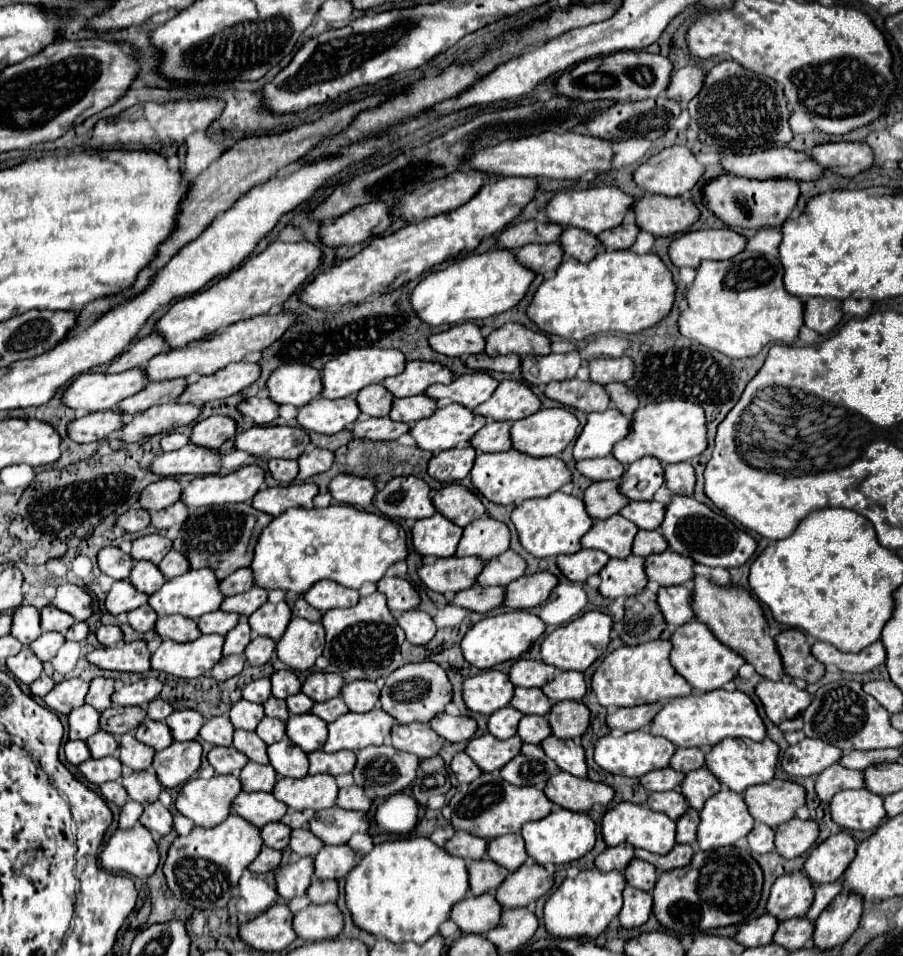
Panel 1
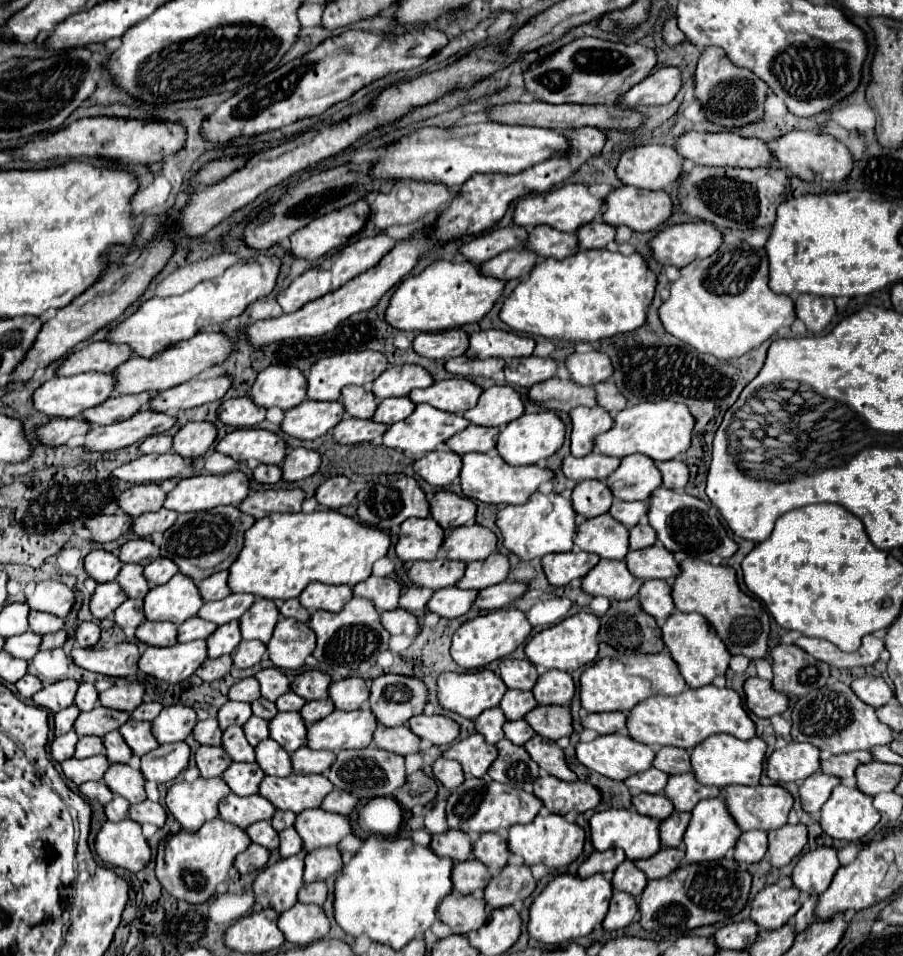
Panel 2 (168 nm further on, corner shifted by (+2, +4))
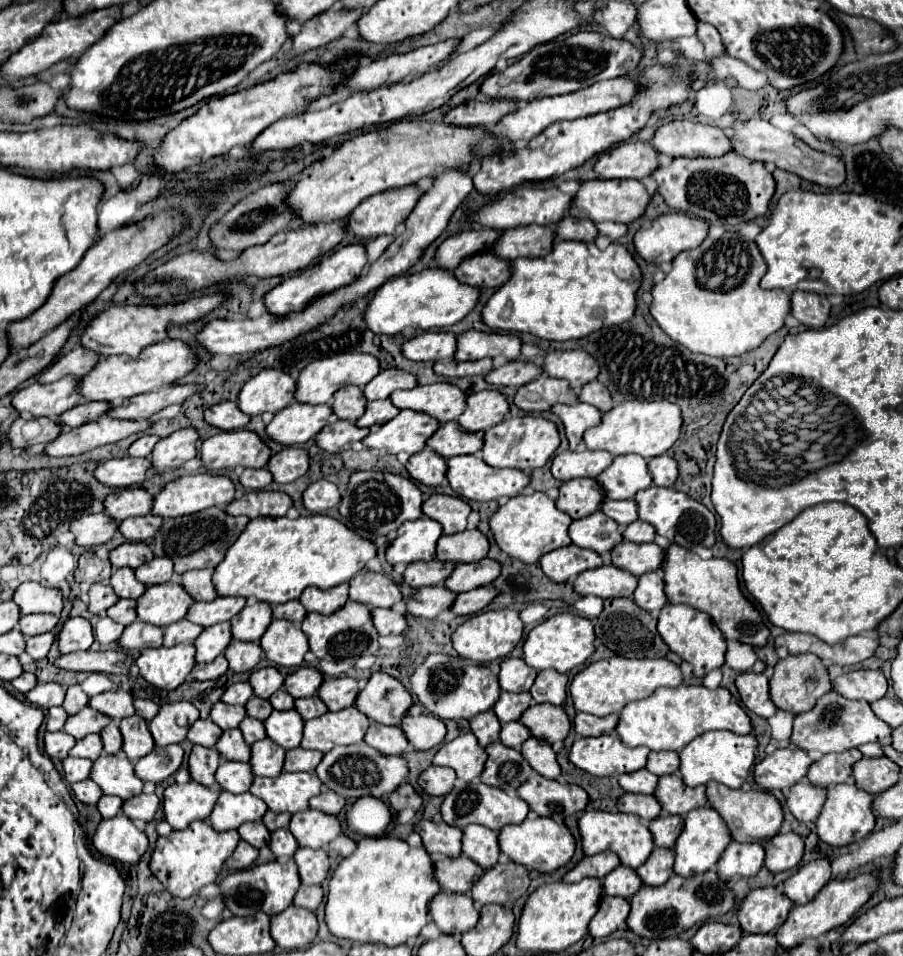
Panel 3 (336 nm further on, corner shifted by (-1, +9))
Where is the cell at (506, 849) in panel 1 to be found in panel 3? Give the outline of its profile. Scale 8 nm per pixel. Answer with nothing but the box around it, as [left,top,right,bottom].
[462,826,500,868]

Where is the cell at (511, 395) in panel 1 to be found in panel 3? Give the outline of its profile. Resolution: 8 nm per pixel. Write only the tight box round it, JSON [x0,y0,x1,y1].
[458,390,506,432]

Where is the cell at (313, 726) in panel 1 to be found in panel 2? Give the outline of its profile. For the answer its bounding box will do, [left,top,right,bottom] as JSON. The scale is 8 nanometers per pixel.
[269,713,307,753]

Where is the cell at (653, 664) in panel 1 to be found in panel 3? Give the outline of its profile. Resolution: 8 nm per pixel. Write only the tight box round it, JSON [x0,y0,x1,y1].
[570,656,682,716]

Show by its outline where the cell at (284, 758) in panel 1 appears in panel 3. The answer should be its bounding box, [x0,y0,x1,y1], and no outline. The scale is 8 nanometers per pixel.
[248,738,286,776]

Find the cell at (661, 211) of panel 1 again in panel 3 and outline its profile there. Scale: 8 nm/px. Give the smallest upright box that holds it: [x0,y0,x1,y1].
[568,180,650,224]

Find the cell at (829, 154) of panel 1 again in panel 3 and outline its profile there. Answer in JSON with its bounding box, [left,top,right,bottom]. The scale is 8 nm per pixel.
[730,118,846,188]

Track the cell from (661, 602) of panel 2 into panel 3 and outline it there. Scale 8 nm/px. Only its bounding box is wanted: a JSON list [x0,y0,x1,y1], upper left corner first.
[634,572,668,612]

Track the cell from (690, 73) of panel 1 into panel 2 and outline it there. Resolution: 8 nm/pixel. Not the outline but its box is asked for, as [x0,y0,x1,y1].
[617,67,683,107]

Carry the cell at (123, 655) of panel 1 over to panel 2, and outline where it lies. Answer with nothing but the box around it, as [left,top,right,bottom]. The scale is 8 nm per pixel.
[71,643,141,677]

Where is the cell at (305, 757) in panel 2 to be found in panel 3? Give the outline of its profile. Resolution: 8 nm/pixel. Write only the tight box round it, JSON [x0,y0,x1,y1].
[284,748,322,772]

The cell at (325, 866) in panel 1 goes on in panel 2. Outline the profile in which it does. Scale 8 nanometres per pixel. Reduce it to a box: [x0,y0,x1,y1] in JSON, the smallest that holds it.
[305,847,343,883]

